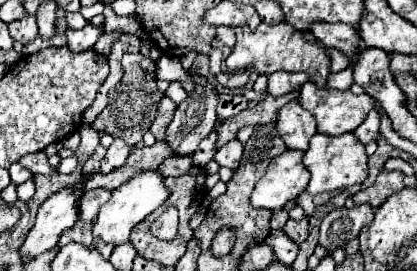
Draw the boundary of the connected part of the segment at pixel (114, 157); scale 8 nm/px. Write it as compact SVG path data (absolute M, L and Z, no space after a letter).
M114 137L114 143L108 147L106 157L102 159L100 171L102 171L102 173L110 173L112 169L122 167L124 161L126 161L126 157L128 157L128 153L130 153L130 147L128 147L120 137Z

